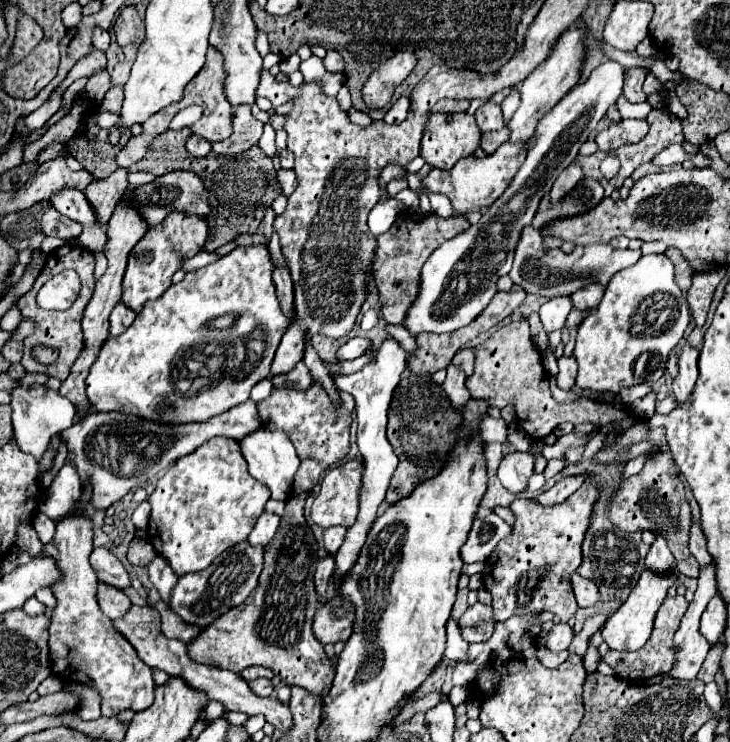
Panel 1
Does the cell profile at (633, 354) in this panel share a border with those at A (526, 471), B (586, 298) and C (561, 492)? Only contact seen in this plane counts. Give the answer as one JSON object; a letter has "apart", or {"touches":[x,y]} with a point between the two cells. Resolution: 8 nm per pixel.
{"A":"apart","B":{"touches":[601,298]},"C":"apart"}

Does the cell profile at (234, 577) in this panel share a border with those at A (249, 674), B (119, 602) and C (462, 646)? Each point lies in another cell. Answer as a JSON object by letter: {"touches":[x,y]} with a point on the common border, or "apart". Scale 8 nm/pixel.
{"A":"apart","B":"apart","C":"apart"}

